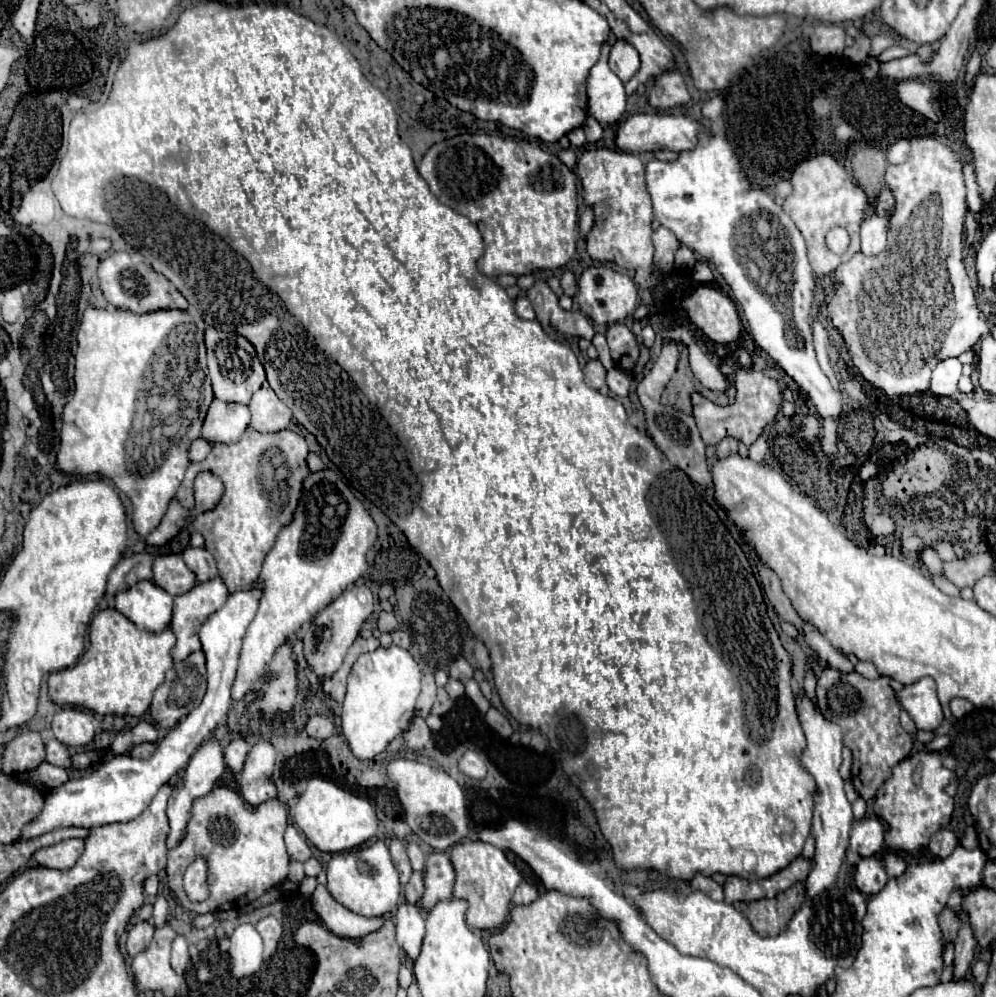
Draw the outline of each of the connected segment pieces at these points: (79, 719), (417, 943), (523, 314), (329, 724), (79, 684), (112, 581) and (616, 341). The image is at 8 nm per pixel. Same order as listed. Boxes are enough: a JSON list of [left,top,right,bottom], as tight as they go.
[[51,707,95,747],[397,903,425,961],[515,295,535,319],[305,715,333,741],[49,609,175,715],[107,553,153,595],[605,323,639,371]]

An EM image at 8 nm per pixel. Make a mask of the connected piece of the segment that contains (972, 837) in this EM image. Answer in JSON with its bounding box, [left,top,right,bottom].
[961,825,979,849]

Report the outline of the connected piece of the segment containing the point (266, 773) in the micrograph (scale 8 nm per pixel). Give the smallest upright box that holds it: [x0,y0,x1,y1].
[239,737,277,807]

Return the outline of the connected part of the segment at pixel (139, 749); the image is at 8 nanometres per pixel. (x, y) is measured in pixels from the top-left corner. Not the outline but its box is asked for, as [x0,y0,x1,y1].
[129,743,155,759]

